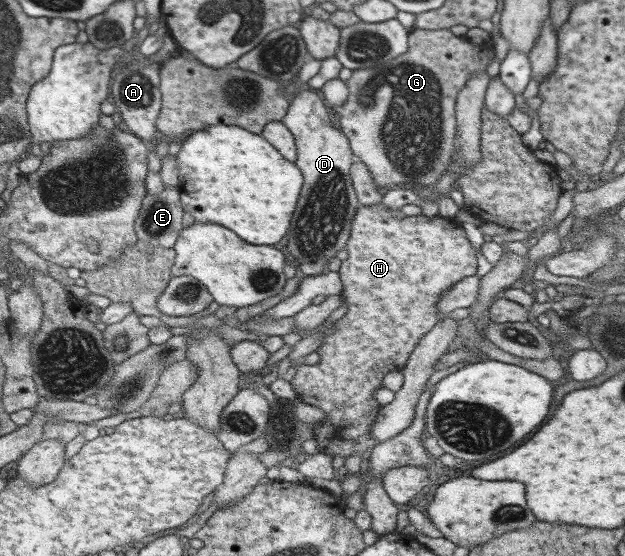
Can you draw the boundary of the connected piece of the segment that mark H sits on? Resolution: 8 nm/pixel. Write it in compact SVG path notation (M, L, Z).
M377 203L371 206L359 206L355 213L354 221L350 225L350 239L346 245L347 258L340 261L338 274L342 283L342 291L339 293L346 304L346 313L337 319L331 333L322 339L316 349L320 360L317 364L306 365L302 362L295 364L295 375L289 381L297 399L307 403L311 407L319 407L325 413L324 426L329 426L327 433L321 433L328 440L327 447L323 447L319 441L319 433L314 433L319 452L331 453L327 455L351 455L359 457L362 481L359 489L365 489L362 496L362 509L367 510L371 516L369 529L375 534L392 533L395 528L395 517L399 509L395 506L382 485L381 474L374 475L369 466L370 452L375 444L374 436L371 436L373 424L377 421L379 408L381 407L373 392L382 387L382 379L388 371L399 370L406 365L407 357L414 351L417 341L422 340L421 335L426 336L431 328L441 323L442 316L436 308L436 301L441 299L441 292L449 289L454 283L464 277L474 277L479 273L479 253L475 251L475 245L467 240L467 233L463 232L463 225L452 218L444 218L439 215L427 217L423 214L405 216L399 209L389 209Z

